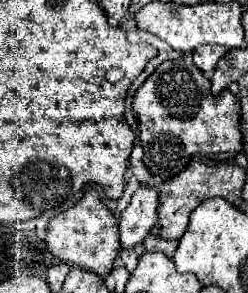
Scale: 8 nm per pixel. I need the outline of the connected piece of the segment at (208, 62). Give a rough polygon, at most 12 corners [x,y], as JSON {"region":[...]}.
{"region":[[197,46],[193,62],[211,76],[225,46]]}

